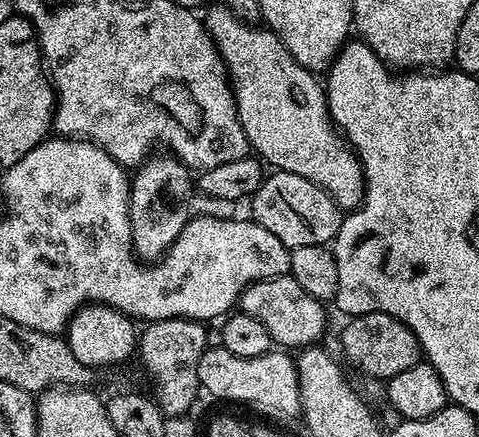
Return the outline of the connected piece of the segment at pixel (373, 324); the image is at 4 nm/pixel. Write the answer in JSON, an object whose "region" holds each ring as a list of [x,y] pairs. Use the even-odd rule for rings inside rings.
{"region":[[[369,312],[357,314],[343,330],[339,342],[343,345],[343,354],[363,374],[371,378],[386,380],[397,376],[397,372],[405,372],[405,368],[413,368],[413,364],[421,361],[421,351],[417,336],[401,320],[389,316],[385,312]]]}

